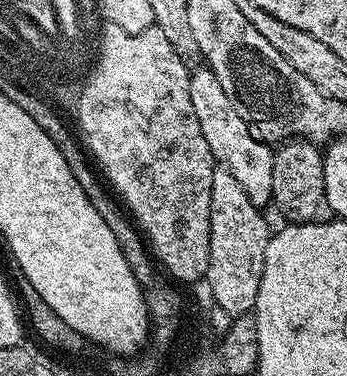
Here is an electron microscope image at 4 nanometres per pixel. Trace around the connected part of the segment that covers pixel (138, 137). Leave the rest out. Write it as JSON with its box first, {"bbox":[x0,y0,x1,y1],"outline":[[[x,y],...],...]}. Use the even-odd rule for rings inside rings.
{"bbox":[82,26,216,283],"outline":[[[158,26],[150,30],[150,33],[139,35],[138,38],[131,38],[127,33],[119,33],[117,29],[109,29],[108,32],[104,32],[104,35],[106,35],[106,42],[102,50],[101,65],[98,65],[97,73],[94,73],[93,81],[88,85],[82,99],[83,129],[86,129],[87,138],[90,138],[91,142],[88,149],[89,157],[96,163],[101,177],[109,183],[113,193],[124,203],[125,209],[132,215],[133,221],[140,227],[153,257],[157,259],[160,266],[160,261],[162,261],[163,268],[178,282],[201,283],[206,277],[208,268],[212,176],[216,169],[216,160],[212,156],[212,148],[208,148],[208,140],[204,140],[204,132],[200,132],[200,120],[196,120],[196,111],[192,108],[190,99],[191,71],[186,70],[187,63],[177,54],[176,49],[172,48],[172,44],[168,42],[164,32]]]}

